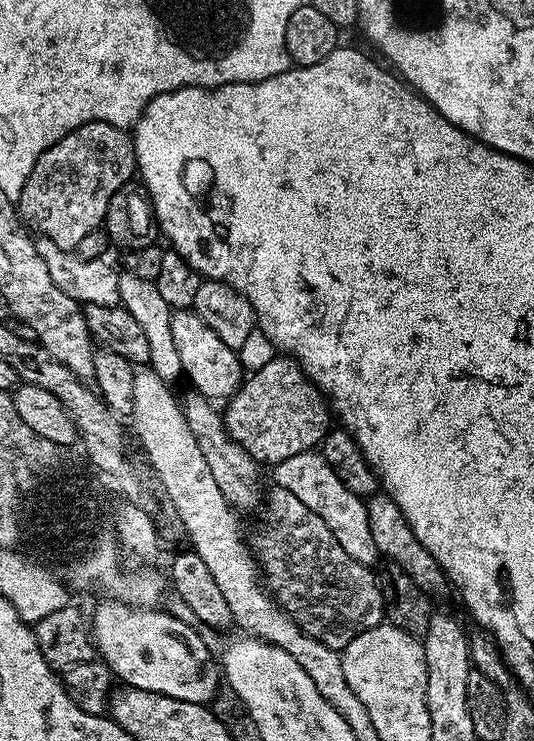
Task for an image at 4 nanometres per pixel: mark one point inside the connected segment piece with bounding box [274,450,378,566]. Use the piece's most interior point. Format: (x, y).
(307, 476)

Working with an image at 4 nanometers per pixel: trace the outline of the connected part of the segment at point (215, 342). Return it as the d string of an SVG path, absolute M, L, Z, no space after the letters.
M191 310L173 311L170 330L174 334L174 346L184 367L183 375L188 376L191 387L200 395L213 402L224 402L236 395L246 379L244 367L240 364L237 349L226 346L202 318Z

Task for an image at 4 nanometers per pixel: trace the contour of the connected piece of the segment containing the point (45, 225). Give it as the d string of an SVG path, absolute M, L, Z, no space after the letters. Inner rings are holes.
M90 122L78 126L73 132L68 132L64 135L58 143L50 146L36 159L34 170L30 170L30 178L26 178L26 186L20 191L20 199L18 201L18 212L22 217L23 223L29 229L37 228L40 236L45 236L54 242L55 246L65 250L74 250L78 246L78 242L82 242L82 238L86 238L86 234L90 234L90 230L101 227L104 223L104 215L110 206L110 198L114 198L114 194L123 186L133 179L134 173L137 171L136 167L136 145L133 137L129 135L123 128L115 128L106 122Z

